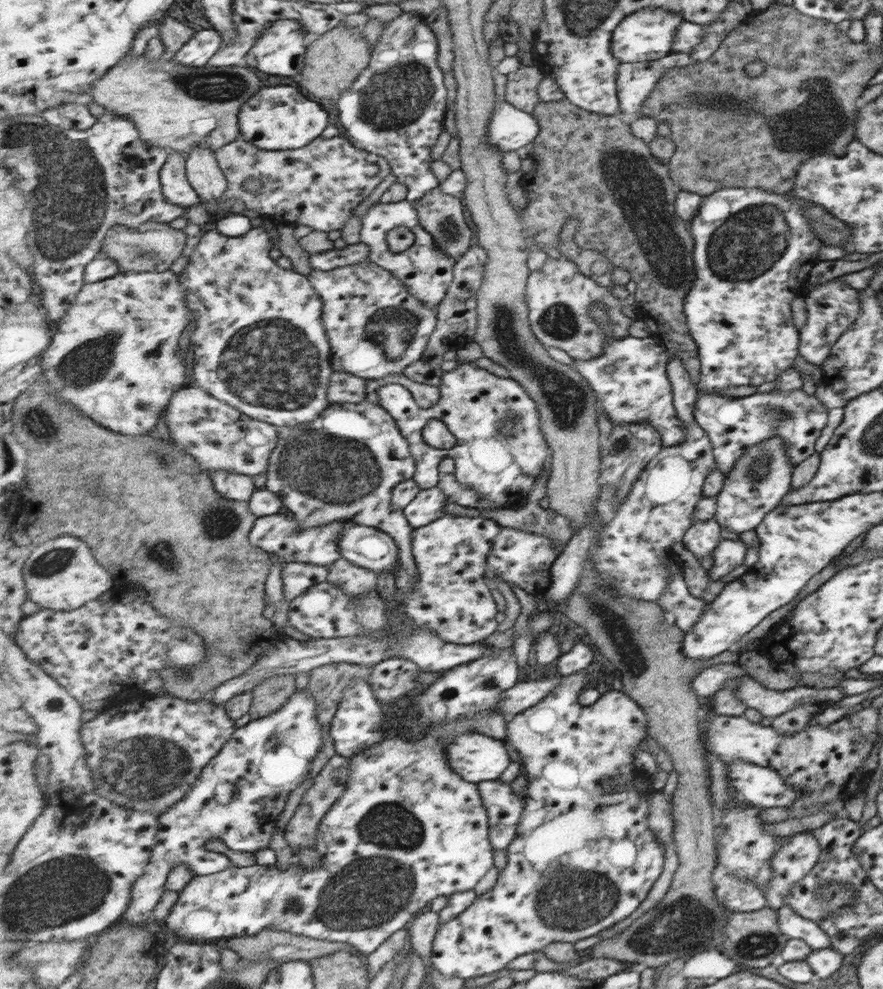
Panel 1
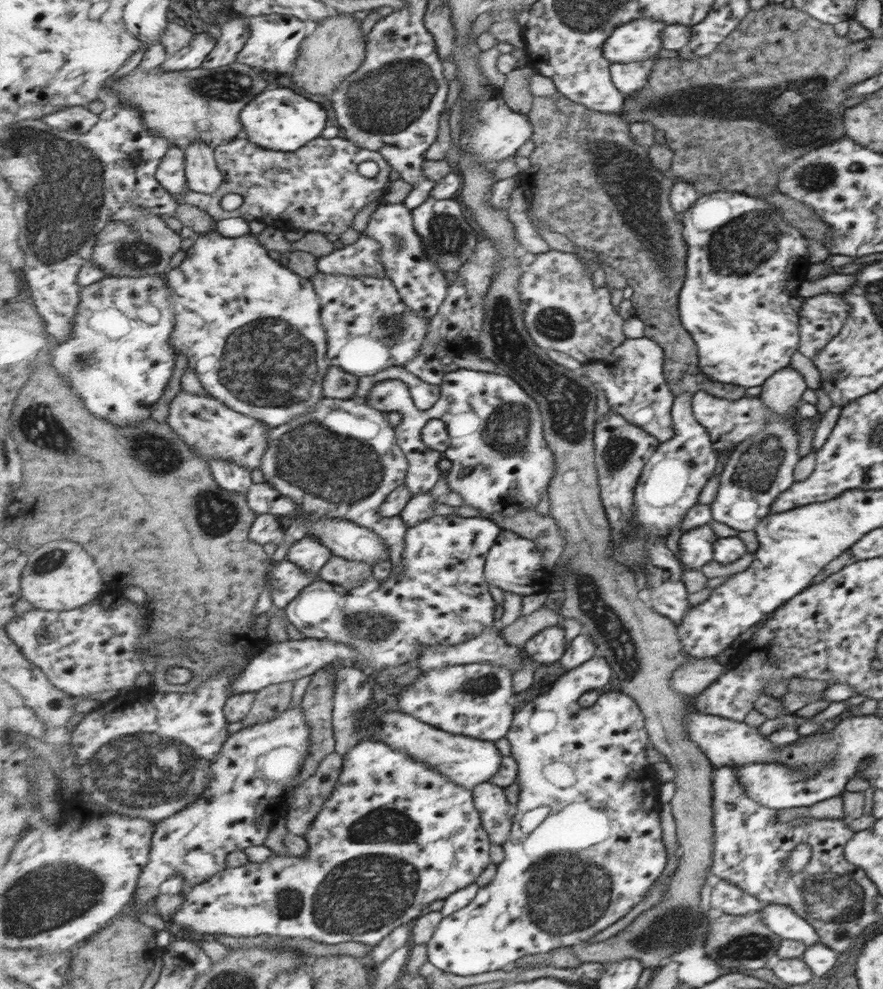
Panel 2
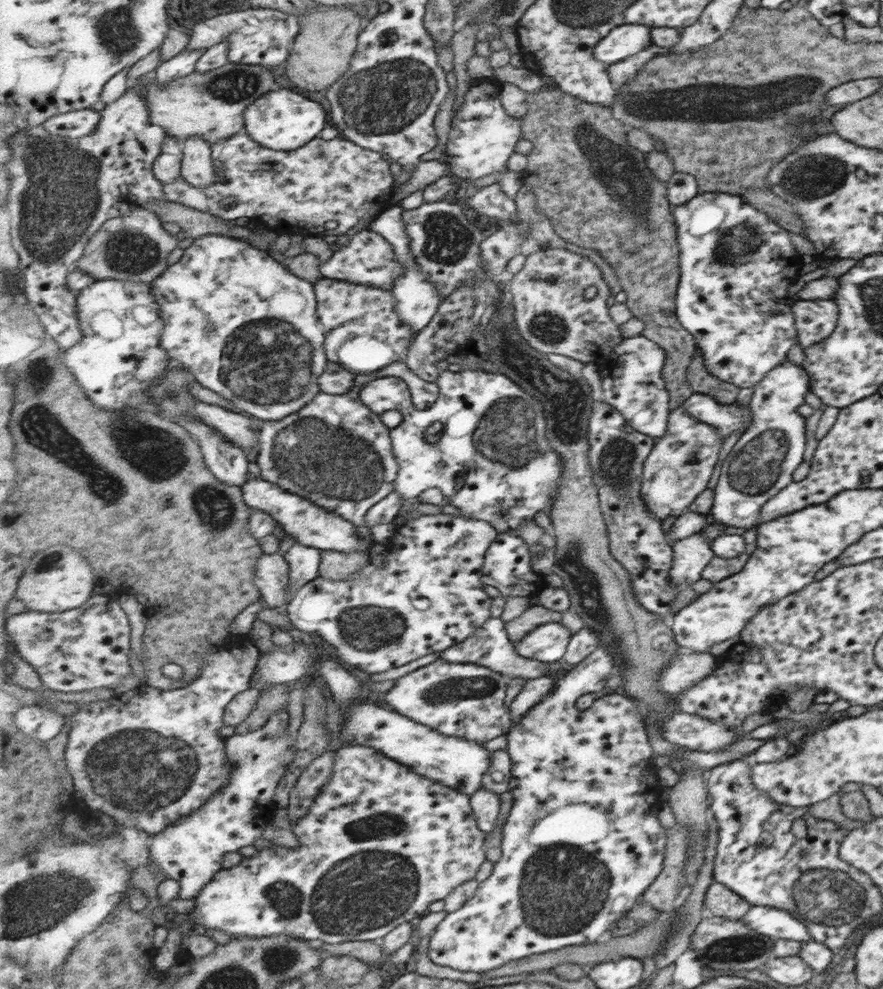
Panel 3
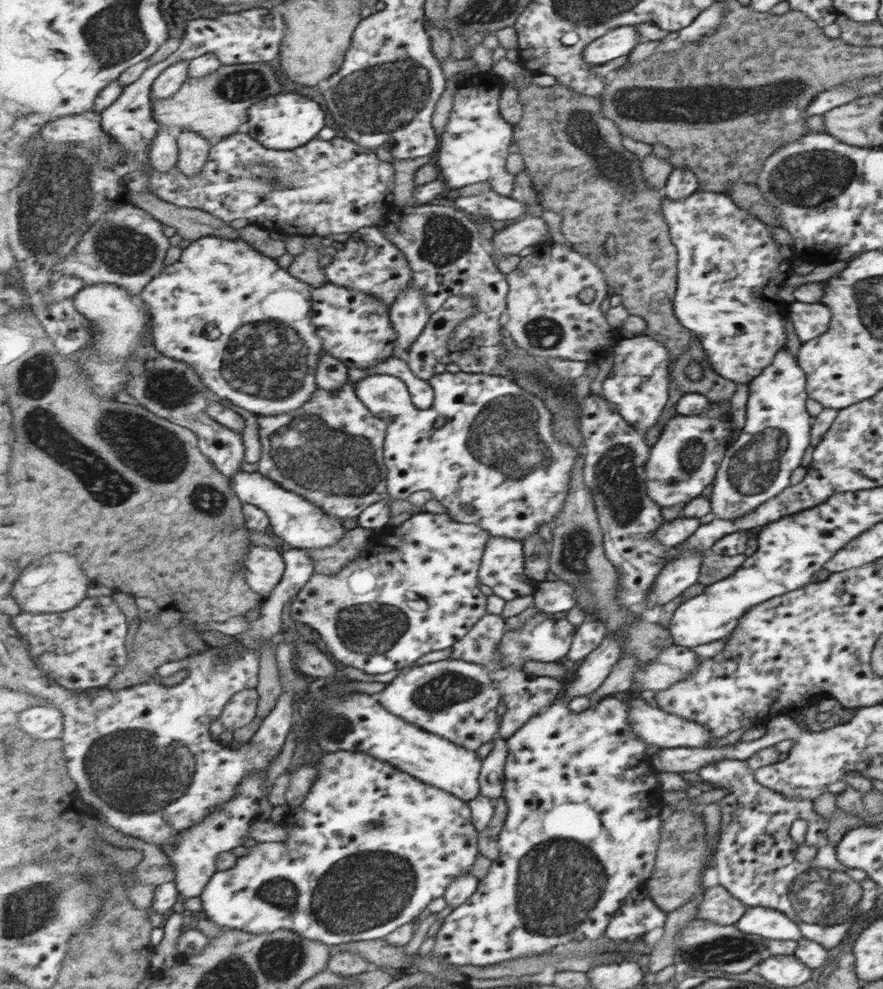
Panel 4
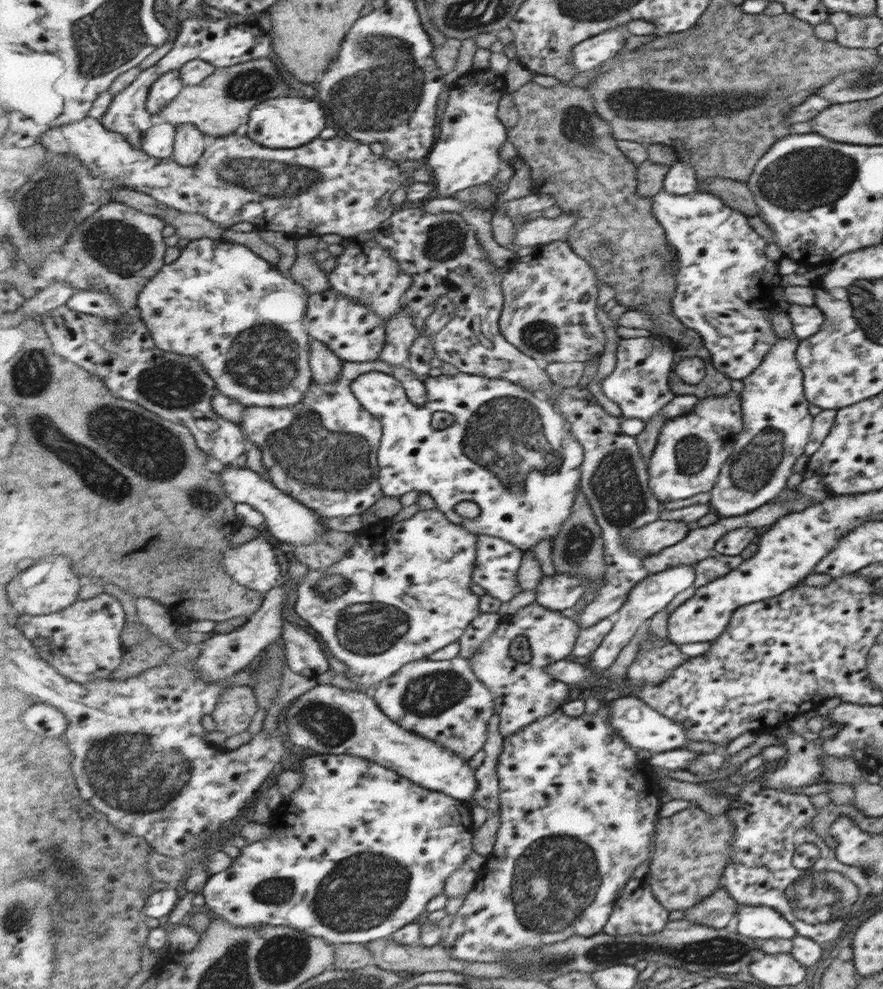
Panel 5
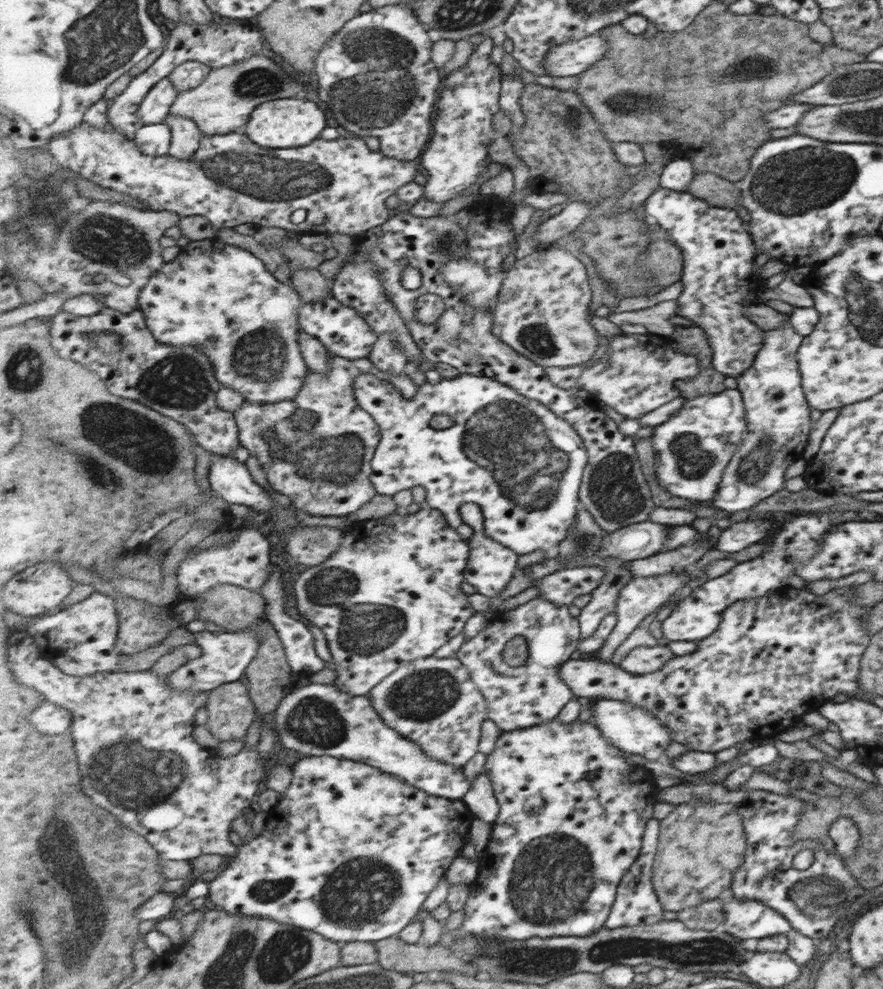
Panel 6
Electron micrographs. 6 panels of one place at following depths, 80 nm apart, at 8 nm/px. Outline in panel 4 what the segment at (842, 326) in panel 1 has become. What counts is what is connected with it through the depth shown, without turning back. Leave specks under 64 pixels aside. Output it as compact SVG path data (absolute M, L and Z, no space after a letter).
M794 301L789 304L787 317L791 321L793 332L801 343L812 341L827 333L832 322L831 309L821 302L805 304Z

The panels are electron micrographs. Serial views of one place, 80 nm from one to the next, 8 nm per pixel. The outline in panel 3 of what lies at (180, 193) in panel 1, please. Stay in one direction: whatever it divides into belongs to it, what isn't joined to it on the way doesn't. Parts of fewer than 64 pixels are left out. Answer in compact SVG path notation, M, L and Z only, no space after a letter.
M166 135L159 158L154 162L156 177L165 183L172 183L182 176L184 150L179 138Z

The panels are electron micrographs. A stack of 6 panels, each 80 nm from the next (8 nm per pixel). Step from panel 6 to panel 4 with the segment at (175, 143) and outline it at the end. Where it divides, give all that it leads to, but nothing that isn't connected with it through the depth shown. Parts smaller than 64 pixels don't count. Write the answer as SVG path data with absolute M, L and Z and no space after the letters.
M195 131L177 133L180 157L178 168L190 177L198 175L205 166L212 148L207 139Z

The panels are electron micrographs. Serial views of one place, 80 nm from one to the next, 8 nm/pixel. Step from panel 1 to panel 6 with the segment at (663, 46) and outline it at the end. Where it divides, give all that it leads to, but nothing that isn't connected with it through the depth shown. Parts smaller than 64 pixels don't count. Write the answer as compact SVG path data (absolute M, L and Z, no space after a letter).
M600 33L578 41L568 41L564 45L552 46L545 61L546 72L550 78L557 76L577 76L585 72L594 63L605 58L608 40Z

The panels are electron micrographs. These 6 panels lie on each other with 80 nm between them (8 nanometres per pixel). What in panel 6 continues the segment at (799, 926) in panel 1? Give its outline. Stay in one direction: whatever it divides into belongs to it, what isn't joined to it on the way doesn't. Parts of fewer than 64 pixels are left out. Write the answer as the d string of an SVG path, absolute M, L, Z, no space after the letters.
M726 895L723 910L725 922L721 924L720 930L738 940L773 937L792 930L784 915L759 901L741 900Z

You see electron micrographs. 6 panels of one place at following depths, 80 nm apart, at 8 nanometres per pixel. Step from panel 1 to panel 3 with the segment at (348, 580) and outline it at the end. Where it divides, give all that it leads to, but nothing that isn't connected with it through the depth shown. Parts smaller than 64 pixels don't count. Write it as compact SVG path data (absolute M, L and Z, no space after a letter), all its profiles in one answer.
M323 551L320 562L320 576L328 579L348 579L371 562L371 554L363 552Z

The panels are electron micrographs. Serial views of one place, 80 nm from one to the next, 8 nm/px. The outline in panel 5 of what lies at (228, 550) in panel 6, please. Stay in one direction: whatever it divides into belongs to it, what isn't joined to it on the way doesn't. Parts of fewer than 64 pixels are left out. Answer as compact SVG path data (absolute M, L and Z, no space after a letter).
M260 534L227 552L218 565L222 565L239 584L267 594L281 578L281 566L275 551L275 540L268 534Z

